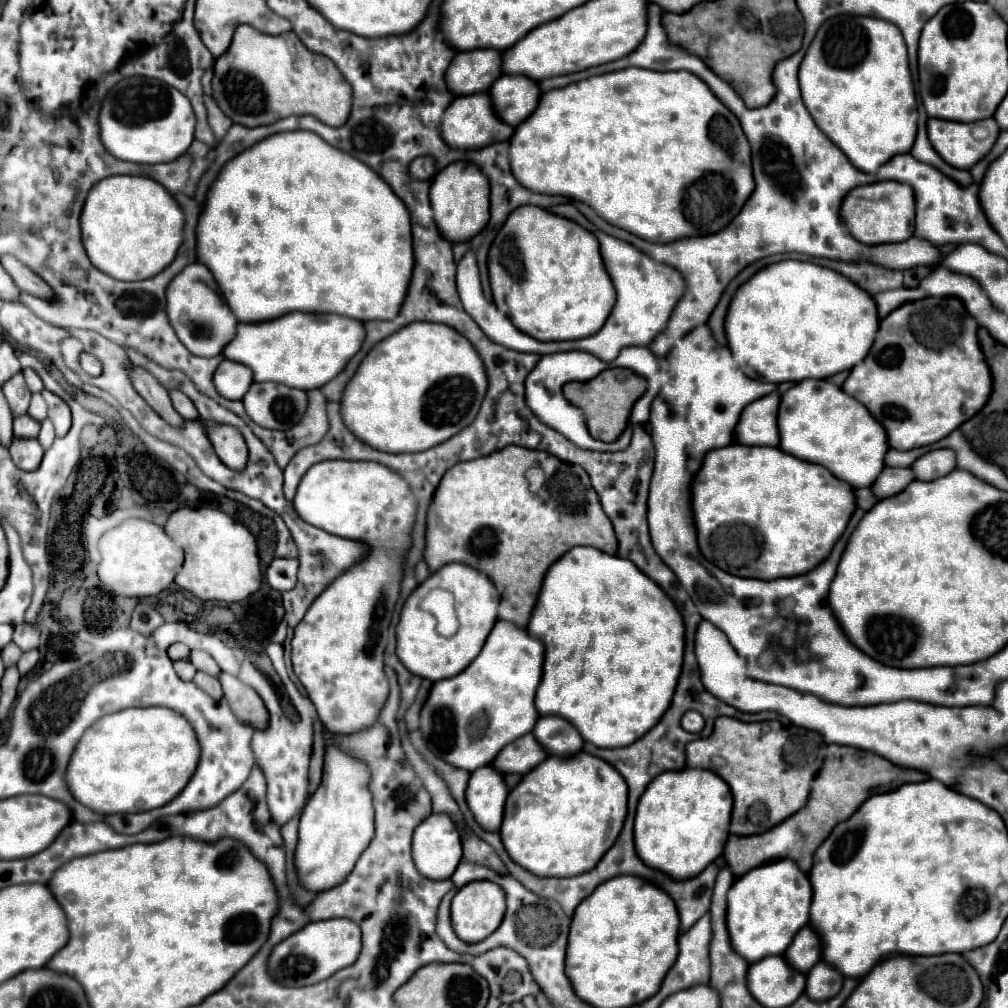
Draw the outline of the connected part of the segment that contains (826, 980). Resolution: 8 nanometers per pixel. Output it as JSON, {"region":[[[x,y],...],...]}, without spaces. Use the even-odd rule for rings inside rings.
{"region":[[[819,961],[809,973],[807,973],[807,987],[805,993],[811,995],[811,999],[831,999],[831,995],[837,995],[843,987],[843,975],[831,967],[827,961]]]}

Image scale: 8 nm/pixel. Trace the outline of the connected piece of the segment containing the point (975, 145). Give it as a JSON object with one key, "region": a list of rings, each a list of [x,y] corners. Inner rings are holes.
{"region":[[[929,119],[927,123],[929,141],[935,151],[953,167],[957,169],[971,169],[977,161],[981,161],[991,147],[995,145],[1001,129],[995,119],[983,119],[975,123],[957,123],[957,121],[943,121],[943,119]]]}

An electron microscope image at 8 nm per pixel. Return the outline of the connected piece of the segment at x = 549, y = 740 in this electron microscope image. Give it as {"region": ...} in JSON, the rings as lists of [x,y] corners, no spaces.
{"region":[[[557,715],[539,717],[533,735],[539,739],[539,743],[543,743],[549,755],[573,755],[583,747],[583,737],[579,731],[575,731],[567,719],[561,719]]]}

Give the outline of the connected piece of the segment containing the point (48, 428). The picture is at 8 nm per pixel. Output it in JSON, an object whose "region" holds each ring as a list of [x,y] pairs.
{"region":[[[45,419],[43,423],[41,423],[41,431],[39,431],[39,443],[47,449],[47,447],[51,447],[51,443],[53,443],[53,439],[55,439],[55,431],[53,431],[53,423],[49,421],[49,419]]]}

